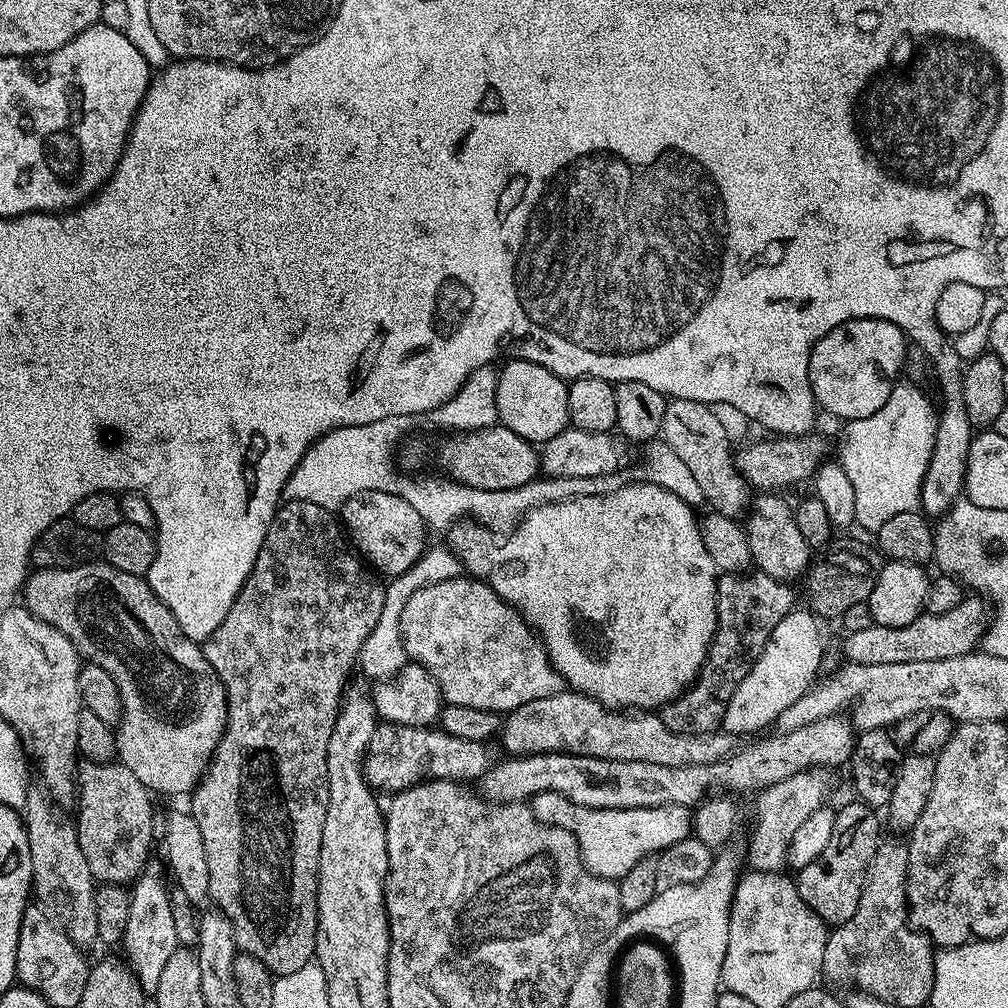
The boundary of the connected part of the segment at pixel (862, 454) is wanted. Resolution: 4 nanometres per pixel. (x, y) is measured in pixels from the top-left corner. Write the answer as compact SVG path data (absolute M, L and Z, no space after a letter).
M893 383L890 398L882 406L882 410L874 410L870 418L847 421L845 444L840 448L838 463L846 470L846 478L850 478L850 486L854 486L854 506L856 507L855 523L861 524L868 534L875 534L894 514L911 512L919 509L920 487L926 474L931 452L934 450L937 424L937 409L924 397L920 388L912 384Z

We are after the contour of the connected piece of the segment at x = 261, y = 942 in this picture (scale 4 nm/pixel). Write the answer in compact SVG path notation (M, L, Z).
M289 500L277 507L276 516L270 522L270 530L262 542L262 550L258 550L258 558L242 590L234 598L226 618L222 618L222 626L218 626L218 630L214 630L214 634L210 634L210 638L202 644L206 662L210 662L216 671L216 677L222 682L228 699L228 725L224 728L224 736L218 742L216 753L209 760L199 784L190 793L190 815L198 822L198 830L202 830L206 867L210 870L208 895L211 903L224 912L232 924L237 949L246 954L254 954L254 958L258 958L258 962L262 962L262 966L269 968L276 976L294 974L294 970L313 963L316 955L318 866L322 850L322 826L326 826L328 805L326 750L330 746L330 730L334 730L336 715L340 713L344 690L353 675L352 668L354 672L362 646L366 638L370 638L370 630L374 630L374 626L378 626L378 618L382 618L384 605L385 585L381 577L357 555L342 531L341 521L328 512L331 511L323 504L301 500Z

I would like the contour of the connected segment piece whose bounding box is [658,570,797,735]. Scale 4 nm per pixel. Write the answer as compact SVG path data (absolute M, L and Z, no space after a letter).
M759 570L747 574L724 574L716 581L716 632L708 647L708 657L695 680L672 701L659 709L658 715L670 730L678 734L702 735L721 727L724 706L734 690L750 674L752 664L762 654L774 626L797 607L791 583L770 578Z

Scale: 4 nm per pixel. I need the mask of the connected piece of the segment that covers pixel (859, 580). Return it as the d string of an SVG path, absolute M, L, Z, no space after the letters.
M835 544L825 547L817 555L821 556L811 561L806 573L809 604L807 607L820 618L825 618L824 616L840 618L850 606L868 601L870 590L874 590L876 576L882 567L879 551L868 552L864 544Z

